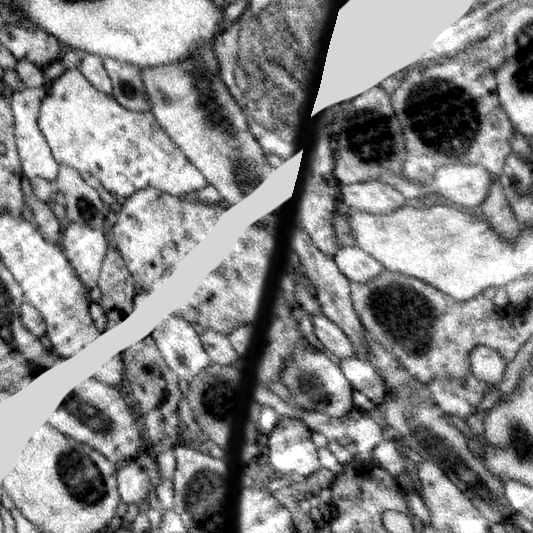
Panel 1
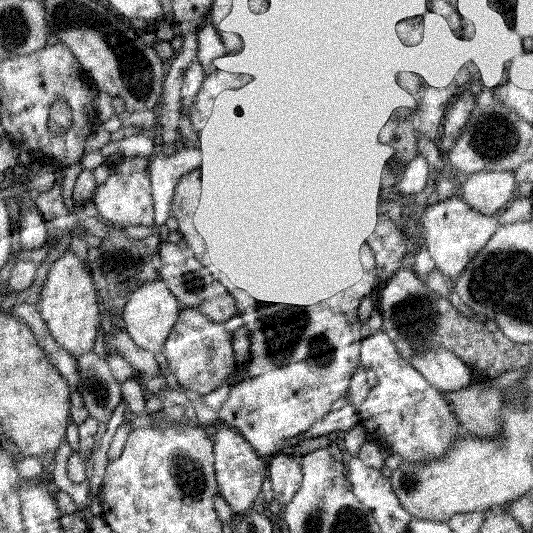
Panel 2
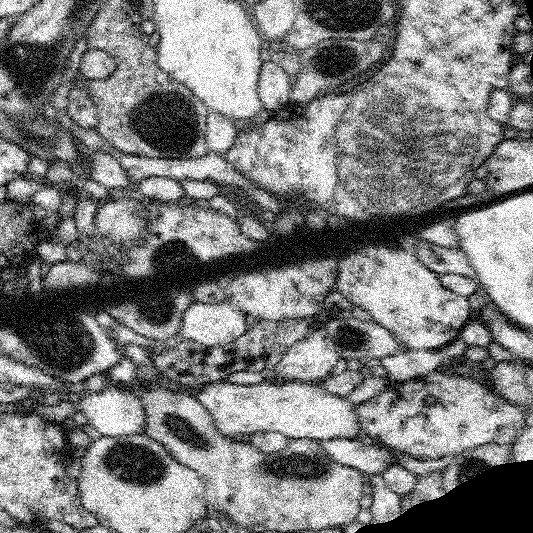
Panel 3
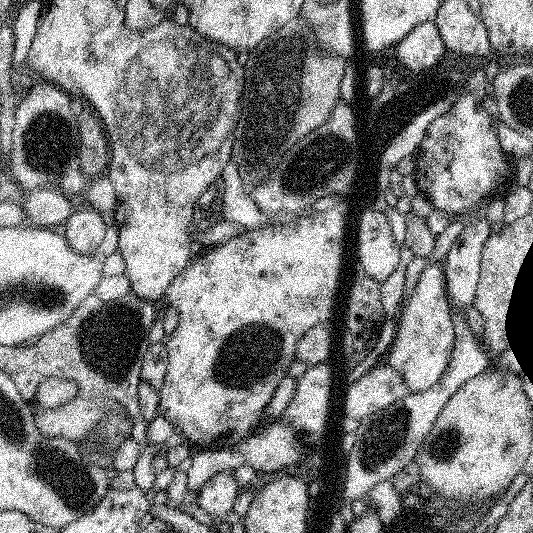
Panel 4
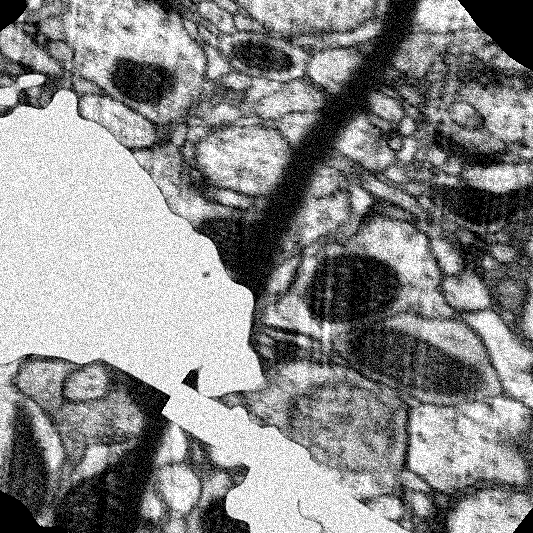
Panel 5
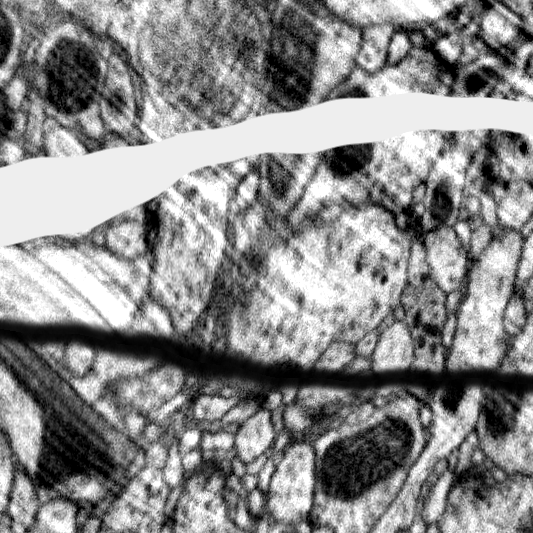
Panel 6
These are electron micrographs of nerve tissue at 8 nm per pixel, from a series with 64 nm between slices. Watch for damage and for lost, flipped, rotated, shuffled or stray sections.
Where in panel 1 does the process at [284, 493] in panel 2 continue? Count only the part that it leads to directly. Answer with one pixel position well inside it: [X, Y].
[294, 456]

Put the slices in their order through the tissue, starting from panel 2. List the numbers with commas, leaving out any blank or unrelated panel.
2, 5, 4, 6, 3, 1

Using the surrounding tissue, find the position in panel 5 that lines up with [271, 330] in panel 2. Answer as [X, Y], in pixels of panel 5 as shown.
[242, 233]

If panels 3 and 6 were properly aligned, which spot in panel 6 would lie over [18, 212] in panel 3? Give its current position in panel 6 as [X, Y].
[188, 479]

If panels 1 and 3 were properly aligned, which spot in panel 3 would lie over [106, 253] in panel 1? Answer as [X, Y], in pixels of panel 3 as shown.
[299, 336]

